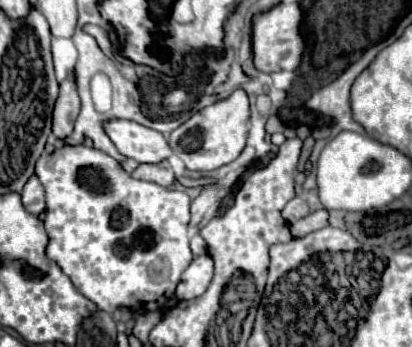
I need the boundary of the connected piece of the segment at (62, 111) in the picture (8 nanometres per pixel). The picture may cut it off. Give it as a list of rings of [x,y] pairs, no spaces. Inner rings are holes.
[[[68,76],[60,84],[60,96],[58,96],[56,106],[54,106],[52,132],[54,132],[56,138],[64,140],[64,138],[68,138],[72,134],[78,112],[80,112],[80,98],[78,98],[76,84],[74,84],[72,76]]]

